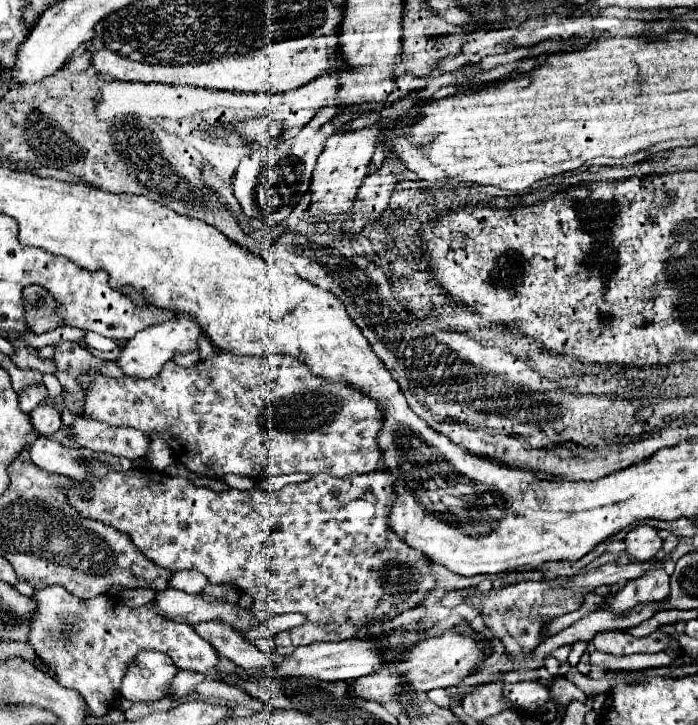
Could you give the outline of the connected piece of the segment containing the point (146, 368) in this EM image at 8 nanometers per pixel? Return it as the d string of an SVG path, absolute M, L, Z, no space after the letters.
M172 318L164 324L156 324L156 326L148 326L144 328L140 334L136 334L134 338L130 338L118 358L120 368L124 370L126 376L134 376L134 378L154 378L158 376L158 372L162 370L162 366L166 362L170 362L176 354L186 354L198 348L198 338L200 338L202 330L198 324L194 324L192 320L184 320L184 318Z

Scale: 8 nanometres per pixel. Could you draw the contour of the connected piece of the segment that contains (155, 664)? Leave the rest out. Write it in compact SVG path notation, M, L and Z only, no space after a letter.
M140 652L134 664L126 670L122 680L122 696L130 702L156 702L172 694L170 682L174 680L178 668L172 664L170 656L160 652Z

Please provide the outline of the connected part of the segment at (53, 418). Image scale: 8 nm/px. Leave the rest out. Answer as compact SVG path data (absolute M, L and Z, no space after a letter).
M48 402L38 404L38 406L30 412L30 418L32 418L34 430L36 430L40 436L52 436L56 430L62 428L58 410L54 408L54 404L48 404Z

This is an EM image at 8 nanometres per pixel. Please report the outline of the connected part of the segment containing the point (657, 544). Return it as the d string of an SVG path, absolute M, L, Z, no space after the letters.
M648 524L632 528L624 542L626 542L628 554L640 562L652 560L662 548L662 538L658 536L658 530Z

